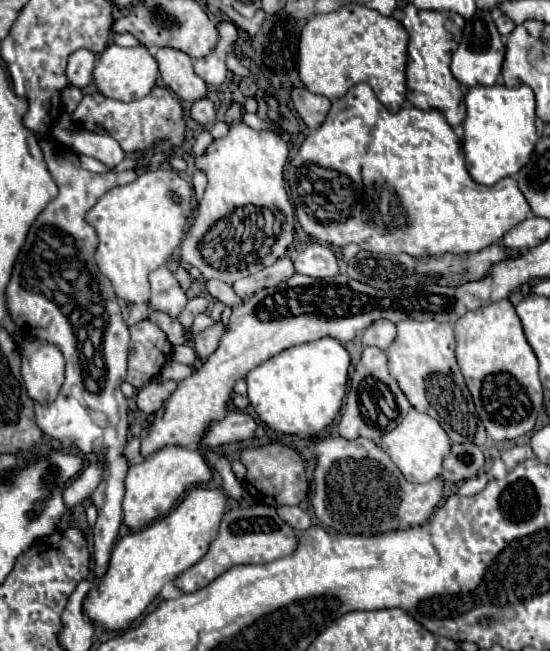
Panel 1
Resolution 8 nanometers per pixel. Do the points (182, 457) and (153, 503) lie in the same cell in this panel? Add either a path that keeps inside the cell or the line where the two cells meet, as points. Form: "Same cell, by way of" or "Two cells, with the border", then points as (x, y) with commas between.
Same cell, by way of (162, 474)

